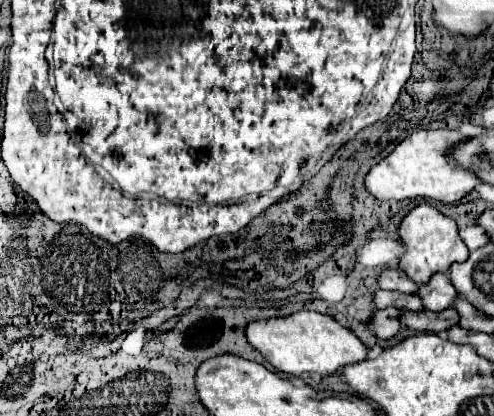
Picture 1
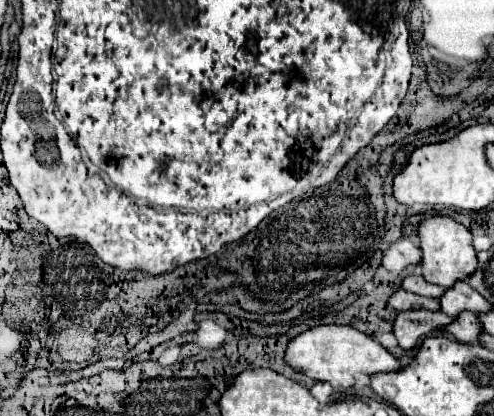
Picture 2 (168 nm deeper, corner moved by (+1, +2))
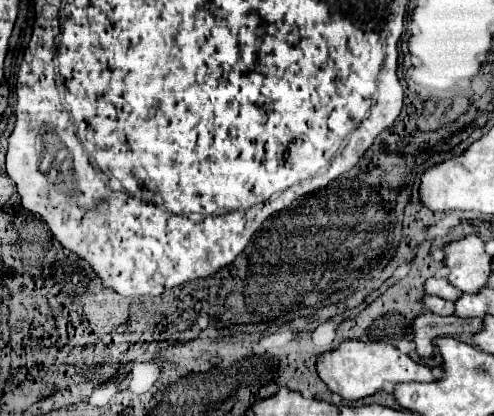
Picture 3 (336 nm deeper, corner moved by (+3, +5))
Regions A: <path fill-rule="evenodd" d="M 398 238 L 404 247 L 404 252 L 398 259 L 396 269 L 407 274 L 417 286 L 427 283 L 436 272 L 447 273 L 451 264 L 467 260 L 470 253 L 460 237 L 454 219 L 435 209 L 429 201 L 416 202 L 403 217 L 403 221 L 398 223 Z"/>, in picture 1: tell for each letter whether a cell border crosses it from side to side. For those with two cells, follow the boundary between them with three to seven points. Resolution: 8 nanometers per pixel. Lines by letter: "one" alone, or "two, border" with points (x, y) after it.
A: one

